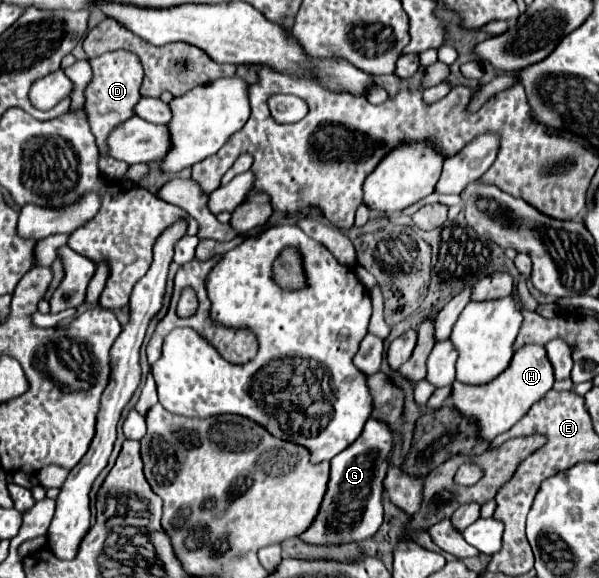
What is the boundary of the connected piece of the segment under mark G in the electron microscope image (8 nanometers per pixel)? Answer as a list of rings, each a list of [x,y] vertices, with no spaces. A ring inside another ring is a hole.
[[[368,419],[358,441],[354,441],[350,449],[338,453],[338,457],[330,461],[330,481],[320,511],[314,517],[312,525],[298,537],[308,545],[342,545],[370,539],[384,521],[382,481],[386,477],[390,451],[390,429],[384,423],[380,425],[378,421]]]

